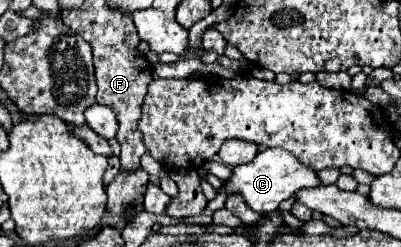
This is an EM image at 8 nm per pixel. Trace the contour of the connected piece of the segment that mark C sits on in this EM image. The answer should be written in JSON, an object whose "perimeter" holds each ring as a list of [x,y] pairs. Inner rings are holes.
{"perimeter":[[[267,148],[259,152],[253,162],[235,166],[233,176],[225,184],[225,190],[227,194],[233,194],[233,192],[241,194],[249,208],[253,208],[259,214],[267,214],[277,210],[283,200],[295,196],[295,192],[299,192],[301,188],[315,188],[315,186],[321,186],[321,182],[313,168],[299,162],[297,156],[293,156],[283,148]]]}

